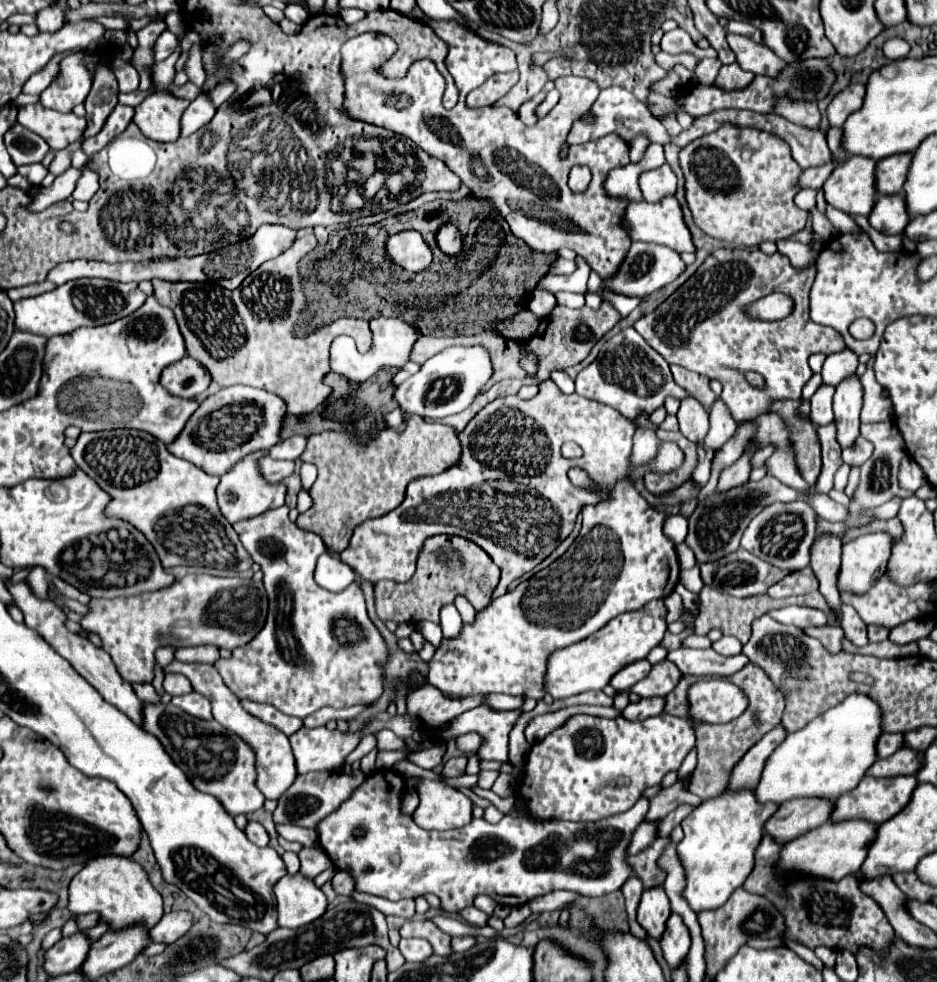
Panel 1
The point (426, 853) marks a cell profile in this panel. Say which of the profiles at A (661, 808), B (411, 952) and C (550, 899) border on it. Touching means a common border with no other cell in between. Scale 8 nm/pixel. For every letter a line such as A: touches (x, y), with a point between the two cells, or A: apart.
A: touches (648, 809)
B: apart
C: touches (553, 890)

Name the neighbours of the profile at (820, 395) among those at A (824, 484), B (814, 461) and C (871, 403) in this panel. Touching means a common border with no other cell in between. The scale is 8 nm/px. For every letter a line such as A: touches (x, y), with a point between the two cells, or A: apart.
A: touches (824, 424)
B: touches (812, 421)
C: apart

